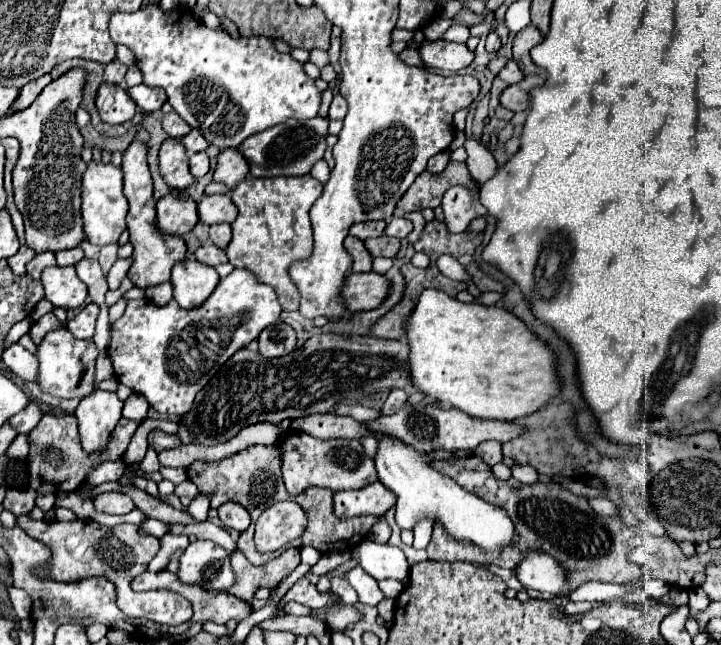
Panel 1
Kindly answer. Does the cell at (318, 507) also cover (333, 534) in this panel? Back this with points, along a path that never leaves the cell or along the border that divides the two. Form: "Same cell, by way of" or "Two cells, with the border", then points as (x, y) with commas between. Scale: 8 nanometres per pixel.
Same cell, by way of (329, 528)

